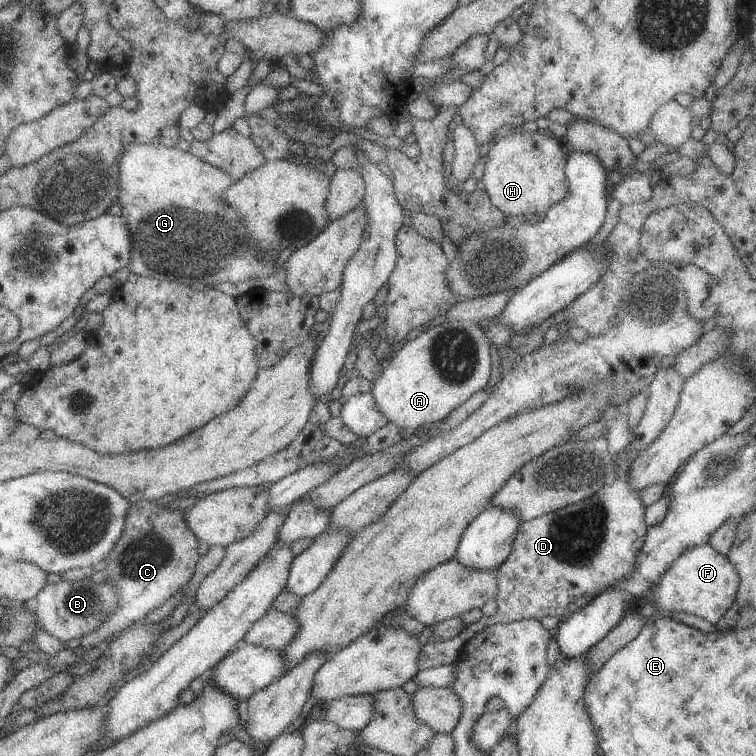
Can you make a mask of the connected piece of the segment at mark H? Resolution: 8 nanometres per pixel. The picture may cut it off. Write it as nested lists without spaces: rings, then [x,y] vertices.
[[[516,129],[492,142],[487,155],[482,181],[492,204],[505,215],[542,213],[544,218],[552,205],[557,205],[569,195],[569,182],[565,175],[568,146],[547,131]]]

